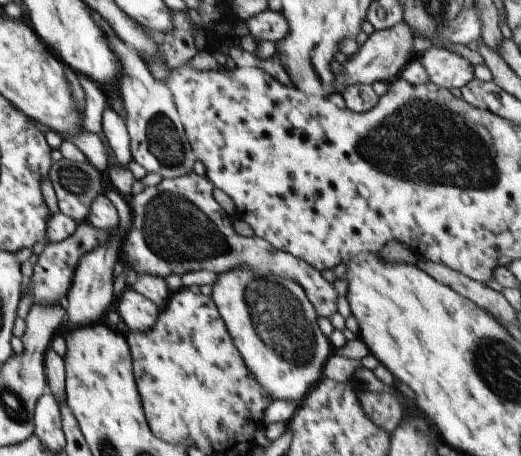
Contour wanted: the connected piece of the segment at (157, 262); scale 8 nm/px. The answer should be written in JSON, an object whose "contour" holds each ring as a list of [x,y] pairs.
{"contour":[[[192,171],[184,174],[184,176],[163,179],[158,186],[146,188],[132,198],[130,207],[133,223],[123,238],[122,244],[120,244],[122,248],[120,248],[119,253],[120,259],[127,266],[126,271],[131,278],[137,277],[138,274],[152,274],[152,276],[166,278],[172,274],[182,275],[202,270],[220,275],[222,272],[232,270],[232,268],[246,266],[262,278],[275,275],[296,282],[304,290],[318,317],[330,318],[336,314],[337,301],[340,295],[333,284],[330,284],[316,268],[304,260],[299,260],[288,252],[274,249],[266,240],[258,236],[252,236],[252,238],[239,236],[232,227],[232,216],[223,211],[223,208],[214,199],[214,188],[214,184],[208,180],[206,175],[198,176],[196,172]]]}

